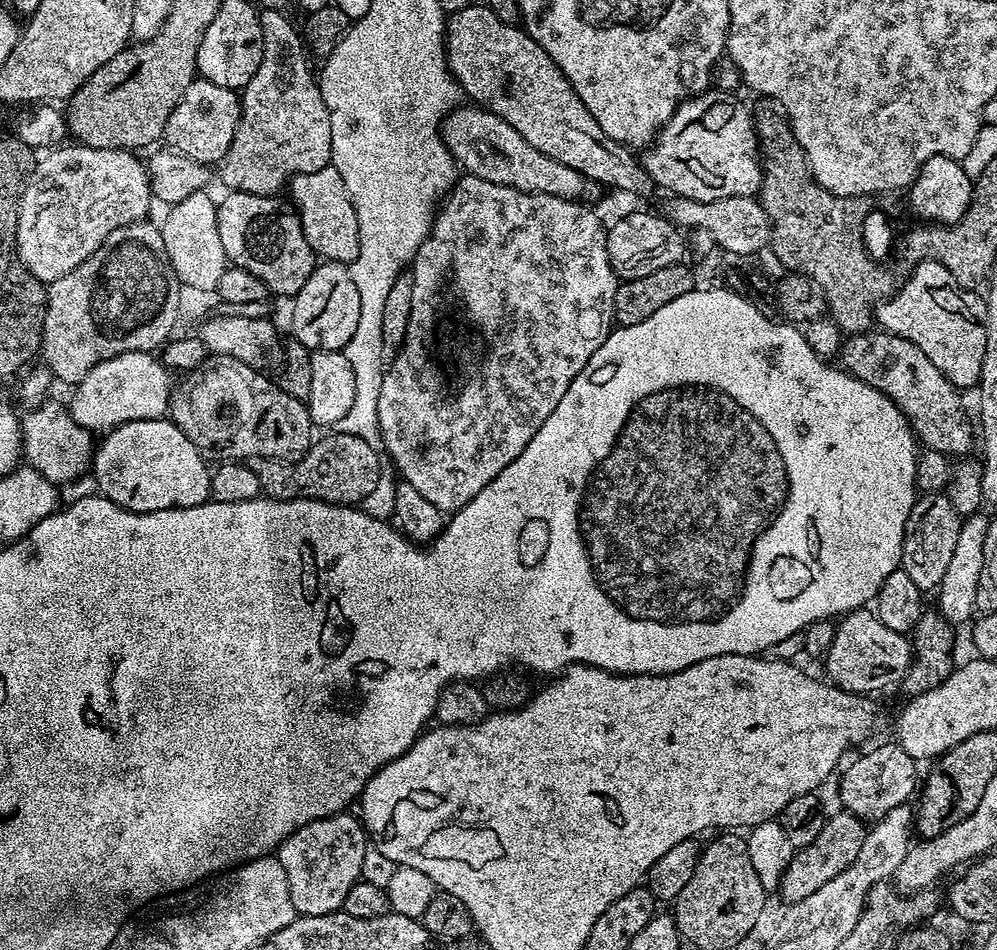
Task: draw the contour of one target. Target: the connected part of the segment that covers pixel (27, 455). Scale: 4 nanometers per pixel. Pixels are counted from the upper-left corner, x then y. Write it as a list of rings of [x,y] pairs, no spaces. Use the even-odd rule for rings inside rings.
[[[41,403],[37,412],[23,413],[22,456],[27,463],[57,486],[77,480],[89,471],[94,455],[93,433],[83,428],[67,407]]]

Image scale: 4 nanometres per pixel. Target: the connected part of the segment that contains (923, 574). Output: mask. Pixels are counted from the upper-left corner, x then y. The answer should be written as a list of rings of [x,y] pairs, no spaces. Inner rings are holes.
[[[944,492],[921,495],[910,510],[902,542],[900,567],[906,570],[906,574],[910,574],[910,578],[919,586],[921,592],[928,594],[939,588],[946,570],[949,569],[950,558],[954,556],[954,546],[957,545],[961,523],[962,517]]]

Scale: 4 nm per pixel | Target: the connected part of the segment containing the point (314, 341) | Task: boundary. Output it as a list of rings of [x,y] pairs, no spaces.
[[[324,260],[317,263],[316,269],[306,278],[306,282],[300,285],[300,289],[294,294],[296,300],[292,304],[292,333],[291,335],[302,346],[306,346],[312,352],[318,350],[342,350],[350,338],[354,338],[354,326],[358,326],[358,290],[354,286],[351,267],[347,264],[339,264],[336,260]]]

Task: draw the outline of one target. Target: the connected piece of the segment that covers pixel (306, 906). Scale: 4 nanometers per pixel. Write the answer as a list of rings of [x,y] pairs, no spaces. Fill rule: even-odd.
[[[351,811],[336,812],[321,820],[302,826],[294,834],[290,834],[281,842],[278,855],[282,862],[282,870],[286,870],[286,882],[290,882],[290,902],[294,902],[294,910],[301,916],[317,916],[330,914],[343,909],[346,893],[360,879],[362,857],[370,846],[367,832],[363,823]]]

